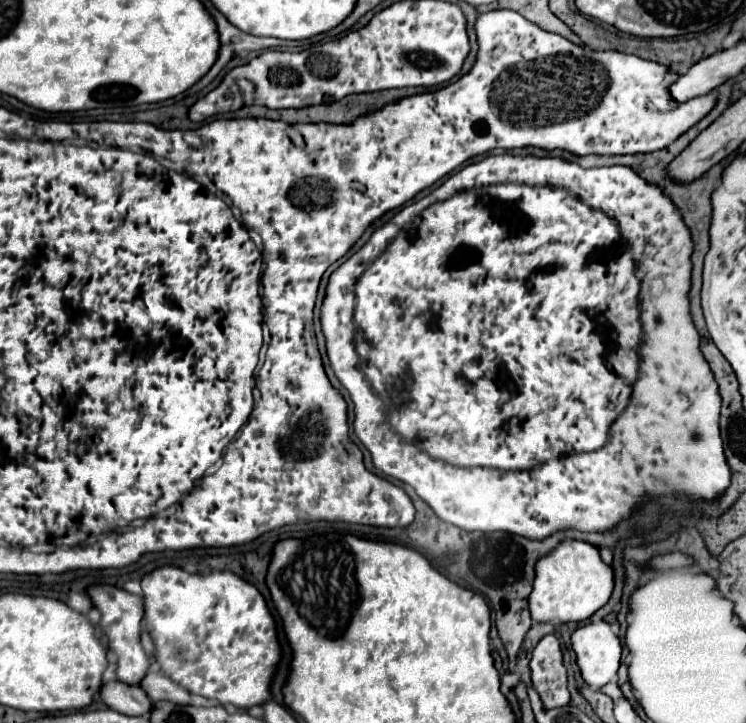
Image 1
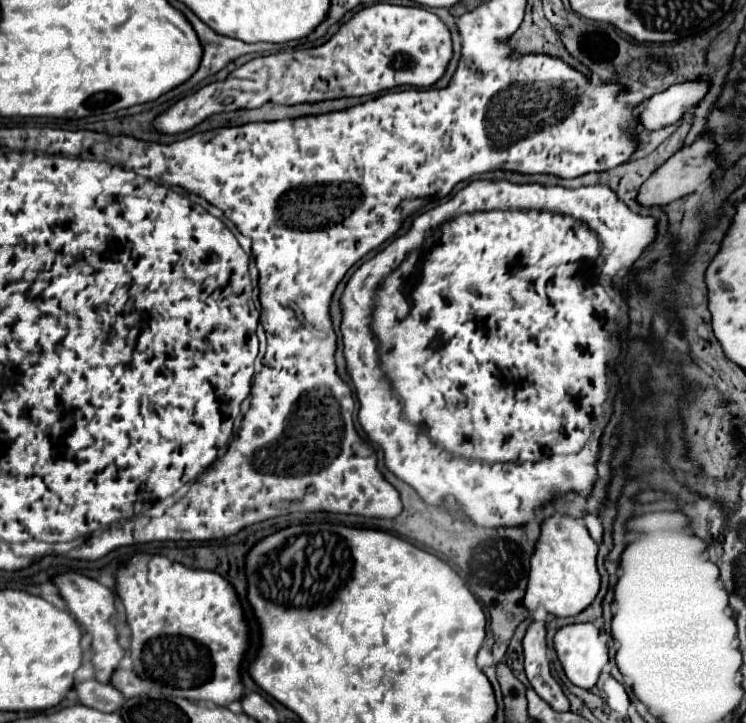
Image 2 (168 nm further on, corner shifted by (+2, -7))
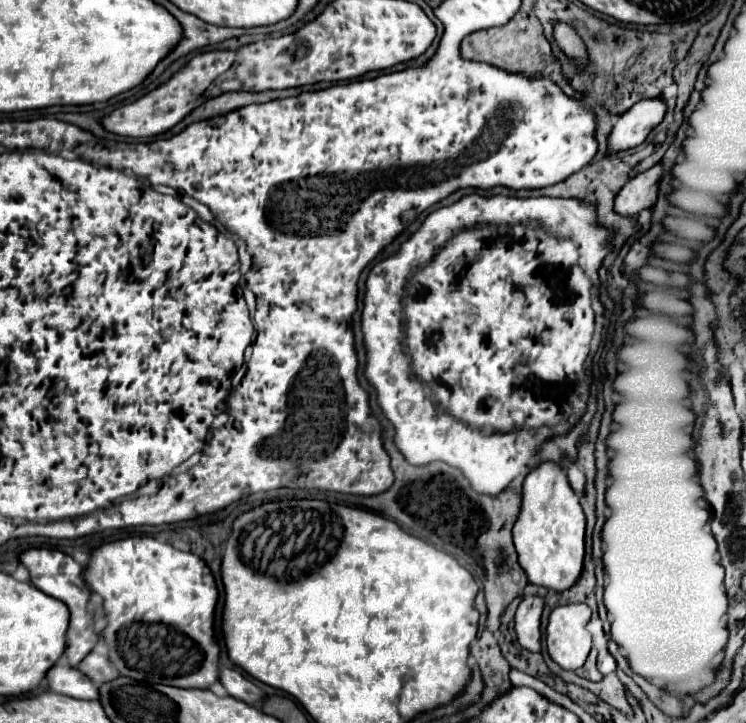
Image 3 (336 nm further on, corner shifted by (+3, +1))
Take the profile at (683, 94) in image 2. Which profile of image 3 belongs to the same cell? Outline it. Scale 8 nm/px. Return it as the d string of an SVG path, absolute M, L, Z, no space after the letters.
M662 96L646 98L634 104L614 124L614 130L608 136L610 152L618 152L618 150L626 150L642 144L646 136L664 120L666 108L668 106Z

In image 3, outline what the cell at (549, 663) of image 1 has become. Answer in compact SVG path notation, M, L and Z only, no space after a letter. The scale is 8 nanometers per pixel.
M524 596L518 612L516 612L516 634L522 648L530 652L540 652L542 644L542 632L540 632L540 620L542 620L542 608L544 598L540 596Z

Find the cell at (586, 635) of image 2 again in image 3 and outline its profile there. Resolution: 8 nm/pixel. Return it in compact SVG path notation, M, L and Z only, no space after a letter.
M586 604L558 606L548 620L546 628L546 648L556 664L568 672L576 672L584 666L592 634L586 630L590 622L590 608Z

